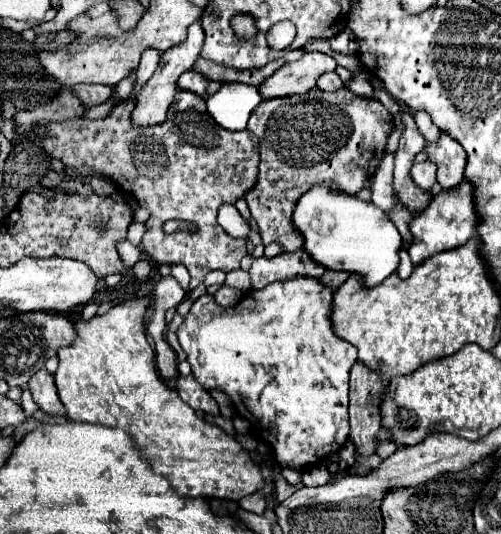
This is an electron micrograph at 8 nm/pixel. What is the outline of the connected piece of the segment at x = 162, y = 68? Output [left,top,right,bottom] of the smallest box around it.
[133,21,205,125]

